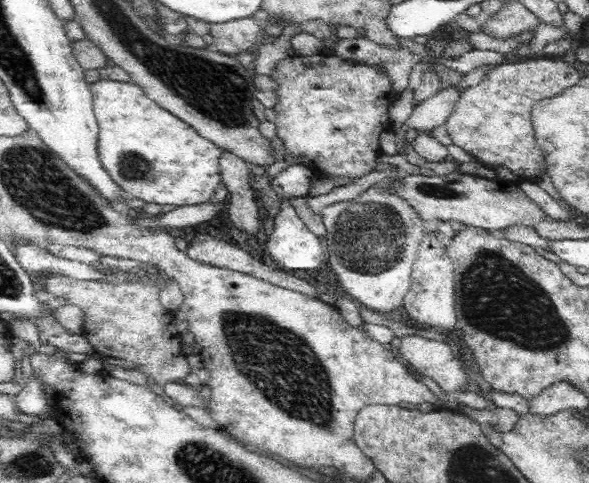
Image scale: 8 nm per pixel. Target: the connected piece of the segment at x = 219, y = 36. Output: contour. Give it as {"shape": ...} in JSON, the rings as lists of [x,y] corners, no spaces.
{"shape":[[[242,18],[223,24],[211,24],[214,50],[229,58],[235,58],[242,50],[249,50],[255,40],[263,35],[258,22],[252,18]]]}

